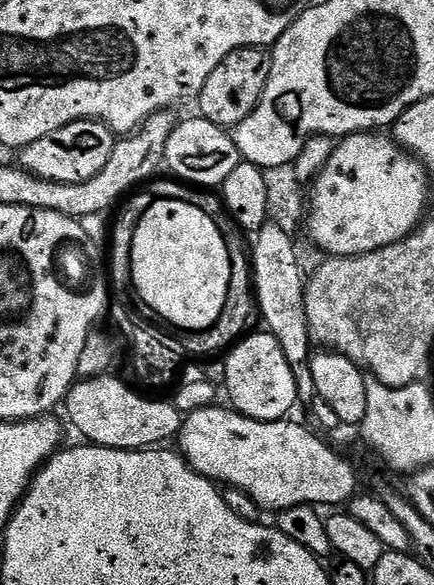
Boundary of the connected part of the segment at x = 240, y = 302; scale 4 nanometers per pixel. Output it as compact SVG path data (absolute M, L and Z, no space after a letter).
M178 185L175 191L172 191L173 198L185 199L188 203L194 203L212 221L216 221L216 229L224 237L224 245L228 245L228 257L230 258L230 284L228 285L228 297L224 301L224 309L220 317L207 331L190 333L185 336L185 350L191 351L194 355L214 355L217 351L225 352L231 345L239 342L251 330L250 322L256 319L256 296L254 293L254 281L252 278L252 259L248 254L248 243L244 238L244 232L241 227L235 223L229 211L226 210L221 198L217 194L211 193L206 189L199 189L194 185Z

